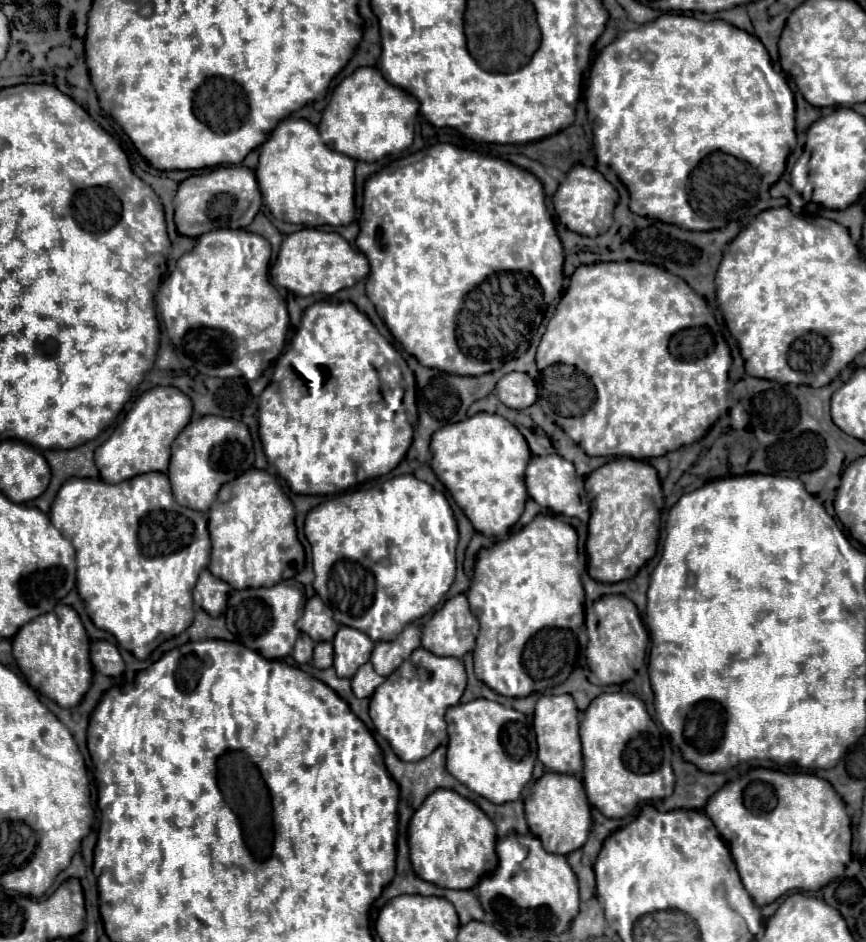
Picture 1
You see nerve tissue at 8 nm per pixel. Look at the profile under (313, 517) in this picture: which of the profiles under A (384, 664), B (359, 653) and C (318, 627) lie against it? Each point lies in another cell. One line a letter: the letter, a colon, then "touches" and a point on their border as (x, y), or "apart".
A: touches (396, 637)
B: touches (360, 630)
C: touches (328, 607)

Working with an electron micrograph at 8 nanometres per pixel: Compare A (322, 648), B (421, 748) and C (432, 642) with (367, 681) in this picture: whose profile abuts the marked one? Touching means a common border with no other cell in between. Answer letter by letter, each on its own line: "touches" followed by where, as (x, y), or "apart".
A: apart
B: touches (377, 687)
C: apart

